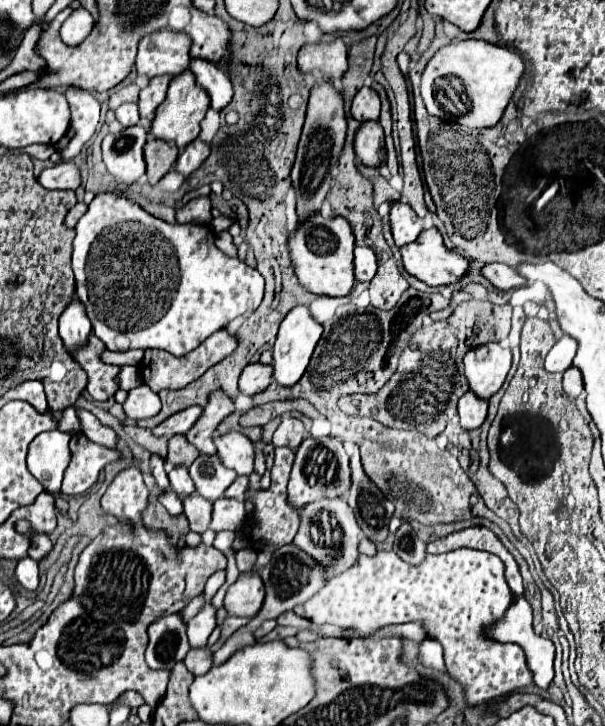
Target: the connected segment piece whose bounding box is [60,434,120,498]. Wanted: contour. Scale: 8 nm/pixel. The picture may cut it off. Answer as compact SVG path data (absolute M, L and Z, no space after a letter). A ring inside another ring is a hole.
M72 434L70 466L64 472L60 494L70 498L84 494L98 480L100 470L108 462L120 462L120 454L106 446L88 440L84 434Z

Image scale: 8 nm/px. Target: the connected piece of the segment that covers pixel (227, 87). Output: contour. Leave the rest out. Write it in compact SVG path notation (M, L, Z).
M192 60L190 70L196 74L198 86L202 86L210 94L212 110L216 112L224 110L234 96L228 76L222 70L218 70L218 66L212 66L212 62L204 62L204 60Z

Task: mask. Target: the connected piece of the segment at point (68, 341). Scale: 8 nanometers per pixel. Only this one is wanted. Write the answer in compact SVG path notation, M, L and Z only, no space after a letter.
M74 298L74 302L70 302L70 306L60 316L60 338L64 348L70 354L84 348L88 344L90 332L92 332L92 324L84 314L84 306L80 306L80 302L76 302Z

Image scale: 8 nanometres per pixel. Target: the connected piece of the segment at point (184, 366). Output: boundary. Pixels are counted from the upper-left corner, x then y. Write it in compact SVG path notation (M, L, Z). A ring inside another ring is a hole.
M218 330L216 334L212 334L212 338L206 338L204 344L200 344L190 354L180 356L180 358L164 352L164 350L146 350L138 370L142 374L142 382L148 384L154 392L160 392L160 390L180 390L186 384L190 384L192 380L200 378L210 366L218 364L222 358L226 358L230 352L234 352L236 344L238 342L236 342L234 336L230 336L226 330Z

